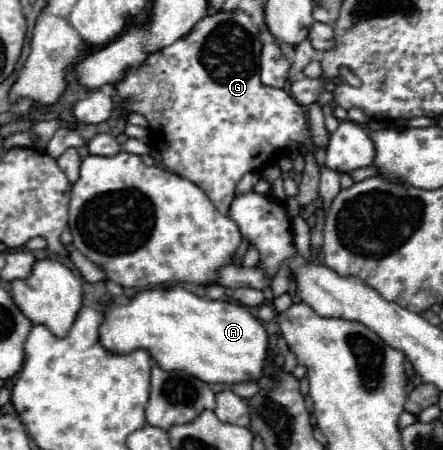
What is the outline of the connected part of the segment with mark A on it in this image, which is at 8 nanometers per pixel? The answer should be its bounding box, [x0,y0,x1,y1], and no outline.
[101,286,269,384]

